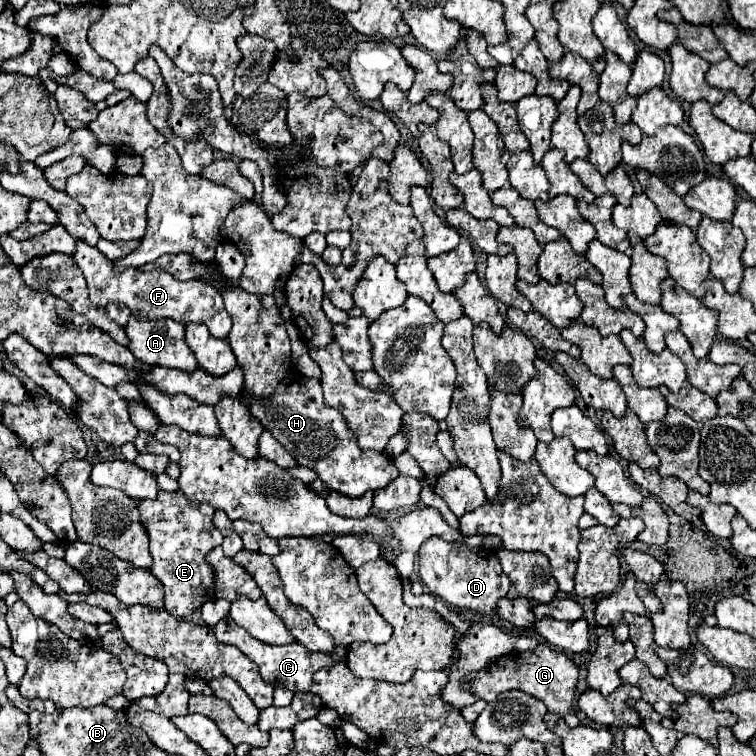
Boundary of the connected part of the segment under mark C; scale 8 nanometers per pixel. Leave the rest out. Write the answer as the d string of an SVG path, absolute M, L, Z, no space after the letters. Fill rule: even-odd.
M222 618L216 626L214 626L216 638L224 644L232 644L238 650L242 650L252 662L256 662L260 666L260 674L264 678L266 684L272 684L274 688L286 688L286 690L294 690L294 692L308 692L310 690L310 682L312 682L312 674L318 672L324 666L332 666L336 662L342 662L346 658L346 648L336 646L332 652L328 654L320 654L320 652L310 652L306 650L300 642L294 644L286 644L286 646L272 646L272 644L262 644L260 640L252 638L246 630L242 630L234 620L230 618Z

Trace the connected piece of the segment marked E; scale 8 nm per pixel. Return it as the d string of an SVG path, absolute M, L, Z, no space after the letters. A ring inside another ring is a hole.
M160 490L156 500L138 502L142 524L150 536L150 554L154 558L150 572L162 582L166 594L166 612L176 618L192 616L206 600L214 596L214 568L206 562L206 554L222 544L220 530L212 524L214 508L206 502L190 502L180 490Z

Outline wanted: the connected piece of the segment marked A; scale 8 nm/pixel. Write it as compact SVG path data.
M130 318L126 326L126 336L128 336L128 350L134 354L138 362L150 364L150 366L164 366L164 368L178 368L184 372L194 372L198 368L198 362L194 354L190 354L186 342L184 342L184 326L174 320L148 320L140 322L136 318Z

